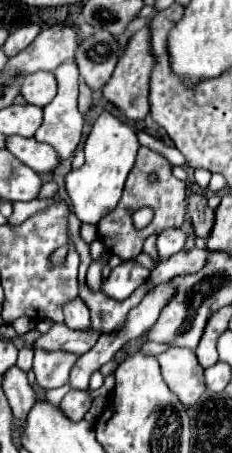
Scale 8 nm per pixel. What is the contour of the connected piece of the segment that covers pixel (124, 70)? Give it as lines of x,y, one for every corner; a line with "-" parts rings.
140,29
128,43
124,55
120,57
112,79
104,85
102,95
114,107
118,107
128,121
142,121
148,115
148,71
152,71
152,57
148,55
148,31

